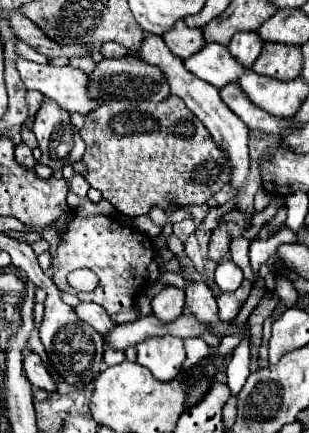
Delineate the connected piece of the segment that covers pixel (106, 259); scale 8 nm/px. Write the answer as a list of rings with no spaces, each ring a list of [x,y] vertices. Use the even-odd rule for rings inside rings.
[[[72,212],[68,220],[68,230],[52,258],[52,272],[54,272],[52,280],[58,288],[78,296],[80,300],[100,304],[108,312],[112,322],[134,322],[138,318],[136,310],[138,284],[146,284],[148,266],[154,260],[154,256],[156,250],[150,238],[144,236],[140,230],[136,230],[132,224],[124,224],[114,216],[102,216],[102,214],[82,216],[78,212]],[[78,268],[90,268],[100,278],[98,286],[88,294],[76,292],[66,280],[66,276]]]

